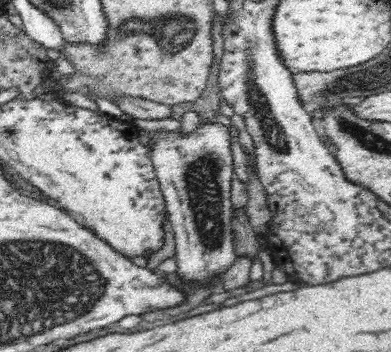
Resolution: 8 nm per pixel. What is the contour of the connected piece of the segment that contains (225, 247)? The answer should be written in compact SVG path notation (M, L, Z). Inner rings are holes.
M202 122L190 137L177 139L179 130L158 134L161 140L149 154L175 236L178 272L187 282L197 284L213 280L237 258L230 227L233 208L229 192L235 175L229 133L223 125L212 123L202 126Z

